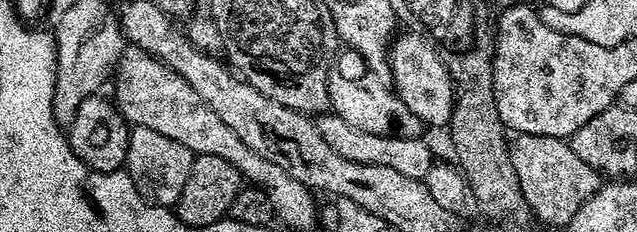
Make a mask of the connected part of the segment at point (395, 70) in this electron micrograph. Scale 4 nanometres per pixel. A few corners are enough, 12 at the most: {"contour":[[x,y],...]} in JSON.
{"contour":[[419,32],[396,37],[393,89],[423,121],[446,127],[455,81]]}

